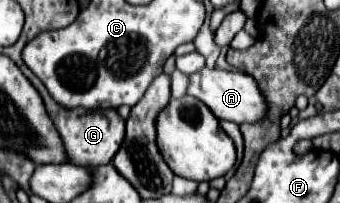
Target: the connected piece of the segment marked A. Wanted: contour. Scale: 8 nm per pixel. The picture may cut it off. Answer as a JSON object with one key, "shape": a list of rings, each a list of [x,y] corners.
{"shape":[[[201,69],[191,75],[191,83],[187,89],[189,95],[201,99],[217,119],[233,121],[237,125],[241,123],[253,123],[253,121],[263,121],[265,113],[269,109],[257,81],[247,75],[247,73],[237,73],[237,71],[215,71],[215,69]]]}

